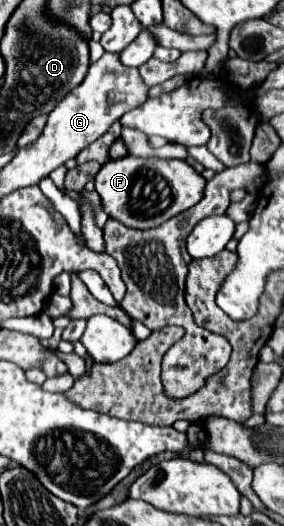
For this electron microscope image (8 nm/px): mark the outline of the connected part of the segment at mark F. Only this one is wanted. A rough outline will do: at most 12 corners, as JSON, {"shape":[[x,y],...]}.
{"shape":[[124,156],[96,174],[110,218],[150,230],[196,206],[184,160]]}

